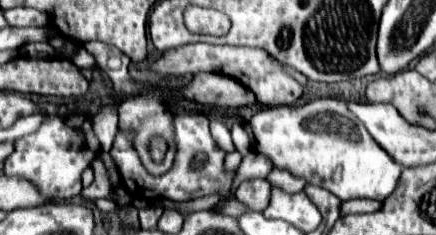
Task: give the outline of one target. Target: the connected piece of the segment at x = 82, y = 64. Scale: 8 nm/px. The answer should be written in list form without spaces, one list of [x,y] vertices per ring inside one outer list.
[[[77,46],[77,48],[75,48],[71,60],[73,60],[73,64],[75,64],[77,68],[91,68],[91,66],[95,64],[93,56],[91,56],[83,46]]]

